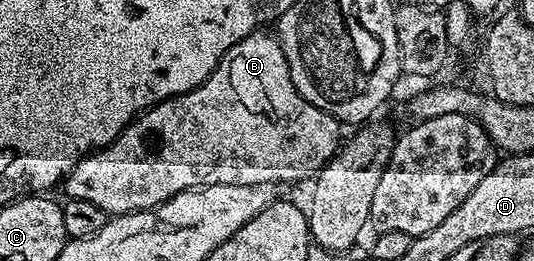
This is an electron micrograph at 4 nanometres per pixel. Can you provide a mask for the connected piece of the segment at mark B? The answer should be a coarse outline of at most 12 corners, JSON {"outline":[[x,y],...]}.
{"outline":[[273,33],[64,179],[107,216],[298,182],[340,149]]}

